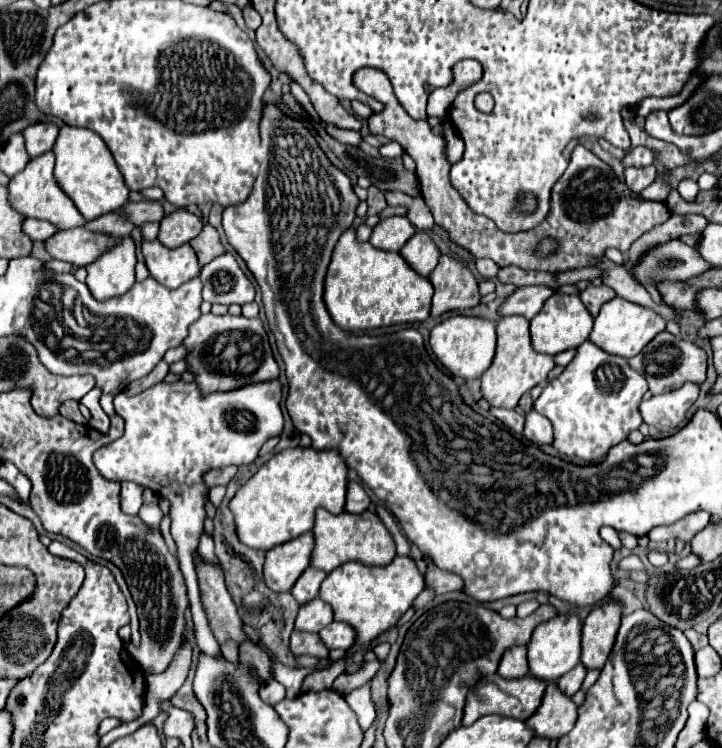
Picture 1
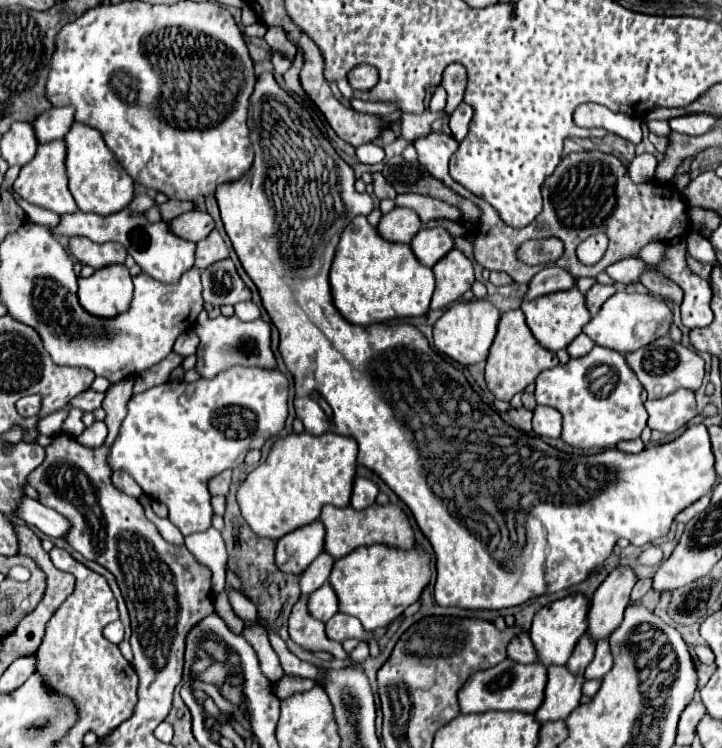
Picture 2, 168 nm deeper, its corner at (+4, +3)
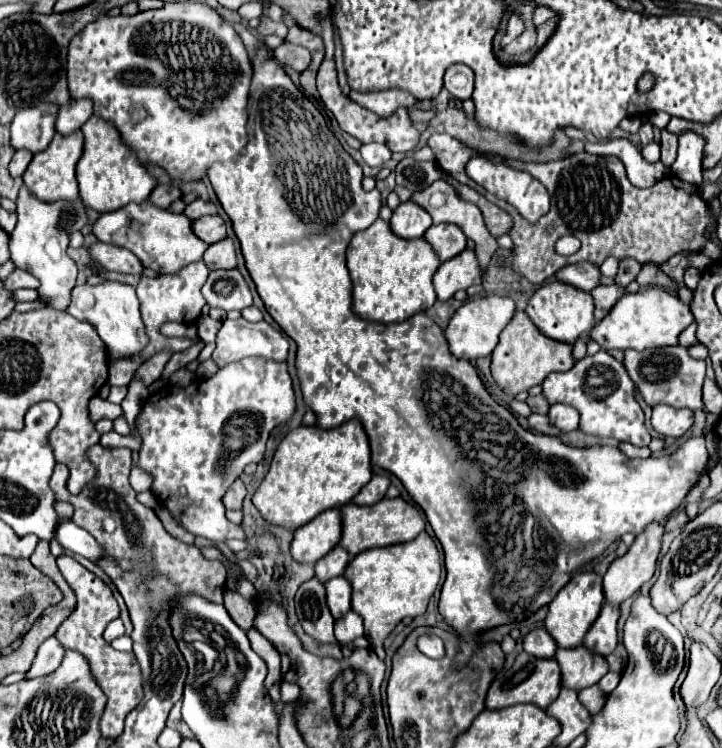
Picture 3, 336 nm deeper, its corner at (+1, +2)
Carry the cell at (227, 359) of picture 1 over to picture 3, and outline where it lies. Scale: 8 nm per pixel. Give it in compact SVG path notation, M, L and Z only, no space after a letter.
M226 318L216 336L216 350L212 354L212 360L218 364L218 368L222 368L222 366L242 360L246 356L260 356L260 358L268 358L274 362L284 362L288 356L288 340L284 338L284 334L280 330L276 330L274 326L270 326L264 320L252 324L244 318L238 318L238 320Z

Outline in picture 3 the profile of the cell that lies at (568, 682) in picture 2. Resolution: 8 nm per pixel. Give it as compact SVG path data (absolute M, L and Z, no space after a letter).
M582 646L580 650L556 650L554 660L562 672L562 688L570 690L588 688L608 672L606 660L586 652Z

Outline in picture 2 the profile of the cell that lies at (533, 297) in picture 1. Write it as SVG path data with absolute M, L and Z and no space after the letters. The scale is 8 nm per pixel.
M545 267L541 269L533 281L529 283L529 291L527 291L527 297L525 299L535 299L535 297L541 297L541 295L547 295L547 293L555 293L555 291L565 291L565 289L573 289L575 287L575 277L561 269L561 267Z

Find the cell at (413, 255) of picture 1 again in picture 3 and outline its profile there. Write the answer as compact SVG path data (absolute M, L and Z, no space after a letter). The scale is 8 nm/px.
M436 224L424 234L424 240L430 242L440 262L454 258L466 248L466 236L456 224Z

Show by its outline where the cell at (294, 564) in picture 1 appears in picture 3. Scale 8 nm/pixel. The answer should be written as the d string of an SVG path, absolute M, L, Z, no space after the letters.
M326 510L294 532L294 538L290 542L290 554L300 564L314 564L338 544L340 534L340 510Z

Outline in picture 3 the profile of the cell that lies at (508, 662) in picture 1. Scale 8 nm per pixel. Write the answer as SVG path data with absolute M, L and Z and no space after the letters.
M534 628L522 638L522 650L536 658L552 658L556 652L556 642L544 628Z

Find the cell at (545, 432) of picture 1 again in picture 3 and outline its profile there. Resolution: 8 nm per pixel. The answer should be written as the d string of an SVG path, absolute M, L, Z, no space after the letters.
M552 404L550 410L548 410L548 418L562 432L576 430L578 428L578 420L580 420L576 410L572 410L572 406L564 406L564 404Z

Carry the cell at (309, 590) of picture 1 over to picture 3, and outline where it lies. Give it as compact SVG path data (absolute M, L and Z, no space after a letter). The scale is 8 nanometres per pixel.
M336 546L332 552L328 552L324 558L320 558L314 566L316 570L316 578L320 582L326 582L330 578L336 578L344 572L346 564L350 562L350 556L346 554L346 550L342 550L340 546Z

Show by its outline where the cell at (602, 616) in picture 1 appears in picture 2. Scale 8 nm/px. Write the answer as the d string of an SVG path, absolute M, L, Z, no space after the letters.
M617 565L593 593L587 633L595 641L611 635L619 627L635 583L637 583L635 571L627 565Z

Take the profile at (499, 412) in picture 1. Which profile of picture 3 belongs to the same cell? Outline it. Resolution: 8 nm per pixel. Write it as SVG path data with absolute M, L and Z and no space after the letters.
M530 414L528 416L528 426L532 428L532 430L536 430L536 432L542 432L542 434L548 434L548 436L558 436L560 432L548 422L548 418L546 416L542 416L542 414Z

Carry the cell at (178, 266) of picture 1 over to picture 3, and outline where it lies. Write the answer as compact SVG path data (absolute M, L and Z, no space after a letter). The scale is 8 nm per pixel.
M148 200L142 204L128 204L116 212L100 214L100 218L92 224L92 234L106 244L124 246L138 256L144 268L150 268L158 274L174 274L184 266L202 260L206 252L206 244L194 236L192 220L184 214L172 214L168 210L156 208Z

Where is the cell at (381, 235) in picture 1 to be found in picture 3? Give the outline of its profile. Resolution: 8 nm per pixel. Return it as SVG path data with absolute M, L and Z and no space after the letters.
M402 202L392 218L390 218L392 232L400 238L422 238L424 232L432 226L430 214L414 202Z

